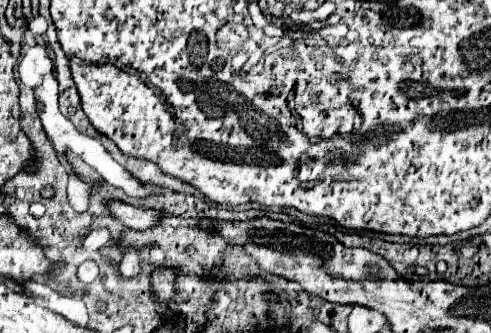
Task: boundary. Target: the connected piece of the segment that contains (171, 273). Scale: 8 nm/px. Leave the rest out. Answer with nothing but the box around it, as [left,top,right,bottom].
[152,268,176,302]

